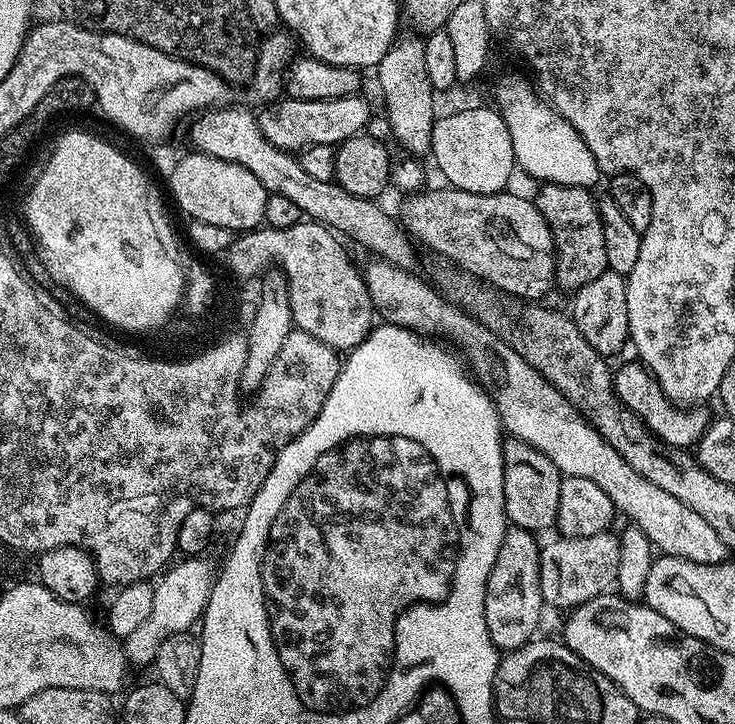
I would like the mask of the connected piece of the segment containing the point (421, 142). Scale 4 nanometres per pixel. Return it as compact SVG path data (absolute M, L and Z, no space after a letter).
M401 35L393 44L392 49L387 52L382 58L382 62L377 64L374 69L376 80L380 83L380 88L384 91L384 100L388 103L388 110L386 110L386 117L389 120L391 128L391 135L394 140L397 140L402 147L408 147L409 153L418 154L414 152L427 153L431 149L431 132L432 125L438 117L436 111L436 104L432 101L434 97L434 89L430 78L426 78L426 58L424 57L424 40L416 36Z

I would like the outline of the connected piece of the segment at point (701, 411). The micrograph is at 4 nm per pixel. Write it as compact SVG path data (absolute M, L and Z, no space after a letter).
M639 362L624 364L614 372L614 387L616 398L621 405L628 400L624 408L632 404L628 411L632 412L644 423L644 427L652 433L657 441L669 444L667 447L680 448L676 450L688 450L699 444L702 434L706 431L710 423L707 407L696 406L691 410L681 410L672 401L668 400L660 391L660 384L652 376L652 373Z

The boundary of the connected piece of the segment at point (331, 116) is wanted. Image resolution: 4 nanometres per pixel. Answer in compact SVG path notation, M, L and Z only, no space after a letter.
M363 95L343 96L329 100L293 100L280 98L269 103L264 113L259 113L262 134L283 152L295 153L311 144L330 144L339 146L352 136L361 135L369 127L374 110L363 100Z

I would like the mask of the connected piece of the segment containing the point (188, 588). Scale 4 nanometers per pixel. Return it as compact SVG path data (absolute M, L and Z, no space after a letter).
M208 558L181 559L181 564L173 563L155 581L154 603L150 609L150 618L146 618L146 622L142 622L142 626L138 626L138 630L134 630L134 634L123 637L122 640L124 653L128 655L128 659L133 665L151 665L158 654L158 646L162 646L162 642L166 638L179 632L195 629L195 624L197 627L198 621L203 617L208 605L214 583L214 568L212 572L211 562L204 559Z

